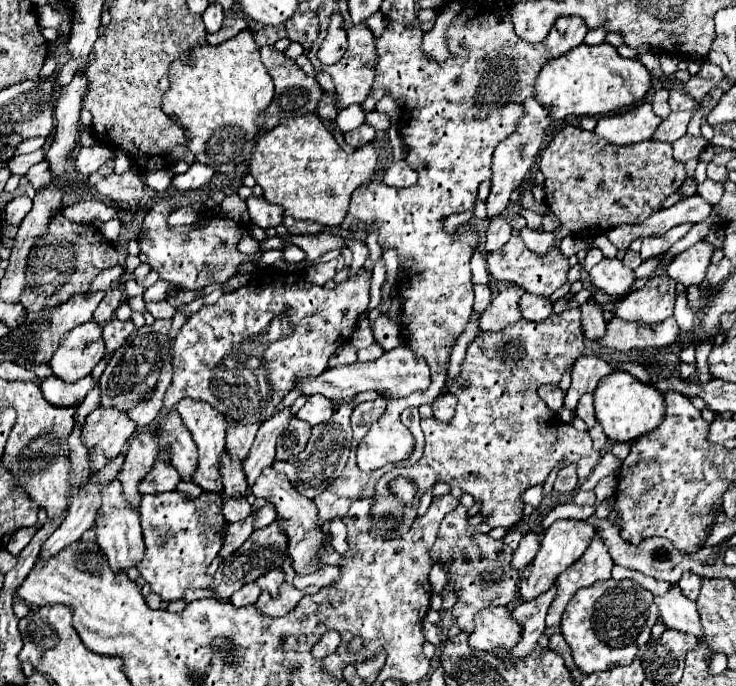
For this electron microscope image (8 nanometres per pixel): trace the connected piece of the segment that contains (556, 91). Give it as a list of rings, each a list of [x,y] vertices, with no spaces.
[[[582,43],[572,49],[572,53],[564,53],[542,67],[536,81],[536,101],[550,107],[550,115],[554,119],[562,119],[566,115],[610,115],[642,103],[650,85],[650,73],[640,61],[622,59],[608,43],[594,47]]]

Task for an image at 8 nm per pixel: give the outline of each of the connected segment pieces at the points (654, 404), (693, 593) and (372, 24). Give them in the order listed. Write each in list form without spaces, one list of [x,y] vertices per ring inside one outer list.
[[[614,371],[598,383],[598,389],[594,393],[594,407],[596,419],[602,425],[608,439],[630,441],[656,429],[662,423],[666,405],[664,395],[658,389],[654,389],[654,385],[646,385],[626,371]]]
[[[684,573],[682,579],[678,581],[678,587],[682,589],[682,593],[690,599],[696,601],[700,595],[700,587],[702,587],[702,577],[694,575],[694,573]]]
[[[374,13],[372,17],[368,17],[368,19],[366,19],[366,25],[368,25],[368,29],[374,33],[374,37],[378,39],[378,35],[380,35],[380,33],[384,33],[384,29],[386,29],[388,21],[386,21],[386,17],[384,17],[382,13]]]

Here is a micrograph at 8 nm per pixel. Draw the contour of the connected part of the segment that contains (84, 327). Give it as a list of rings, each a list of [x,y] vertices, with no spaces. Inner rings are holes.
[[[88,321],[66,333],[62,347],[58,347],[52,355],[50,367],[58,379],[74,383],[90,375],[104,353],[106,349],[102,341],[102,327],[98,327],[94,321]]]

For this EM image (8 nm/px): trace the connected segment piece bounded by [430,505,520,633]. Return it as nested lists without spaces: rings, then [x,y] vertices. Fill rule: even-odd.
[[[458,505],[442,520],[438,529],[438,539],[430,551],[435,563],[445,565],[449,572],[449,583],[454,583],[454,591],[458,593],[458,601],[452,607],[452,615],[456,625],[470,633],[470,625],[474,625],[474,613],[494,607],[494,605],[508,605],[518,591],[520,573],[512,571],[512,549],[503,540],[490,539],[488,535],[474,533],[468,525],[468,511]],[[500,581],[500,583],[498,583]],[[462,585],[468,585],[468,591],[462,591]]]

